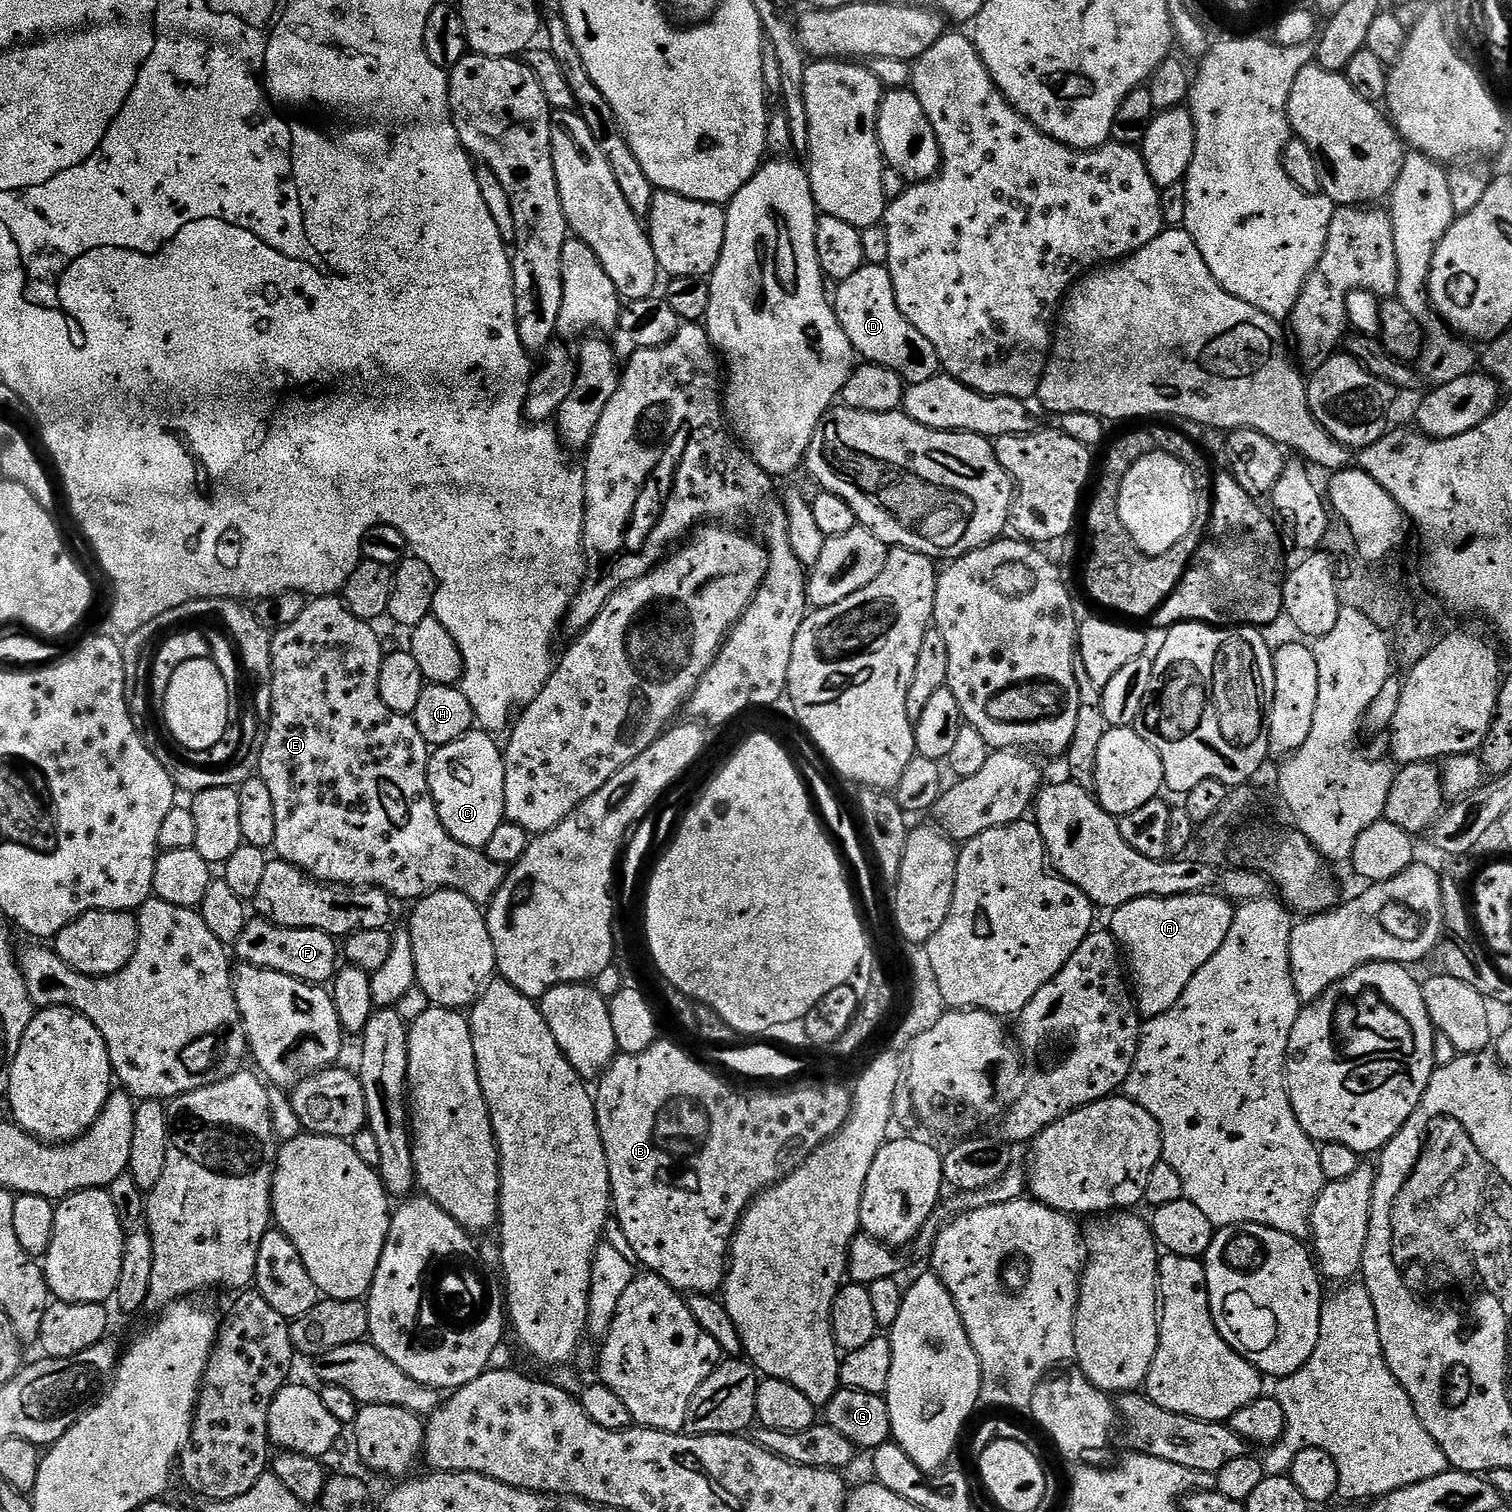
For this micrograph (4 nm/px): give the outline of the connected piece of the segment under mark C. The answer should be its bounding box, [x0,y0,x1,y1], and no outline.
[428,730,506,850]

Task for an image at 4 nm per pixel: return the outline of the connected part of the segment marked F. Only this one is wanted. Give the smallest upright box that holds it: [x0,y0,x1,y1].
[234,918,338,986]

